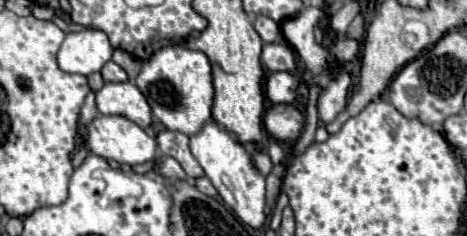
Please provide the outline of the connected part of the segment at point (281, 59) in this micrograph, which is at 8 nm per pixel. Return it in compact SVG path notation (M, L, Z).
M275 43L275 45L263 45L261 63L267 71L295 71L295 55L293 49L287 43Z

